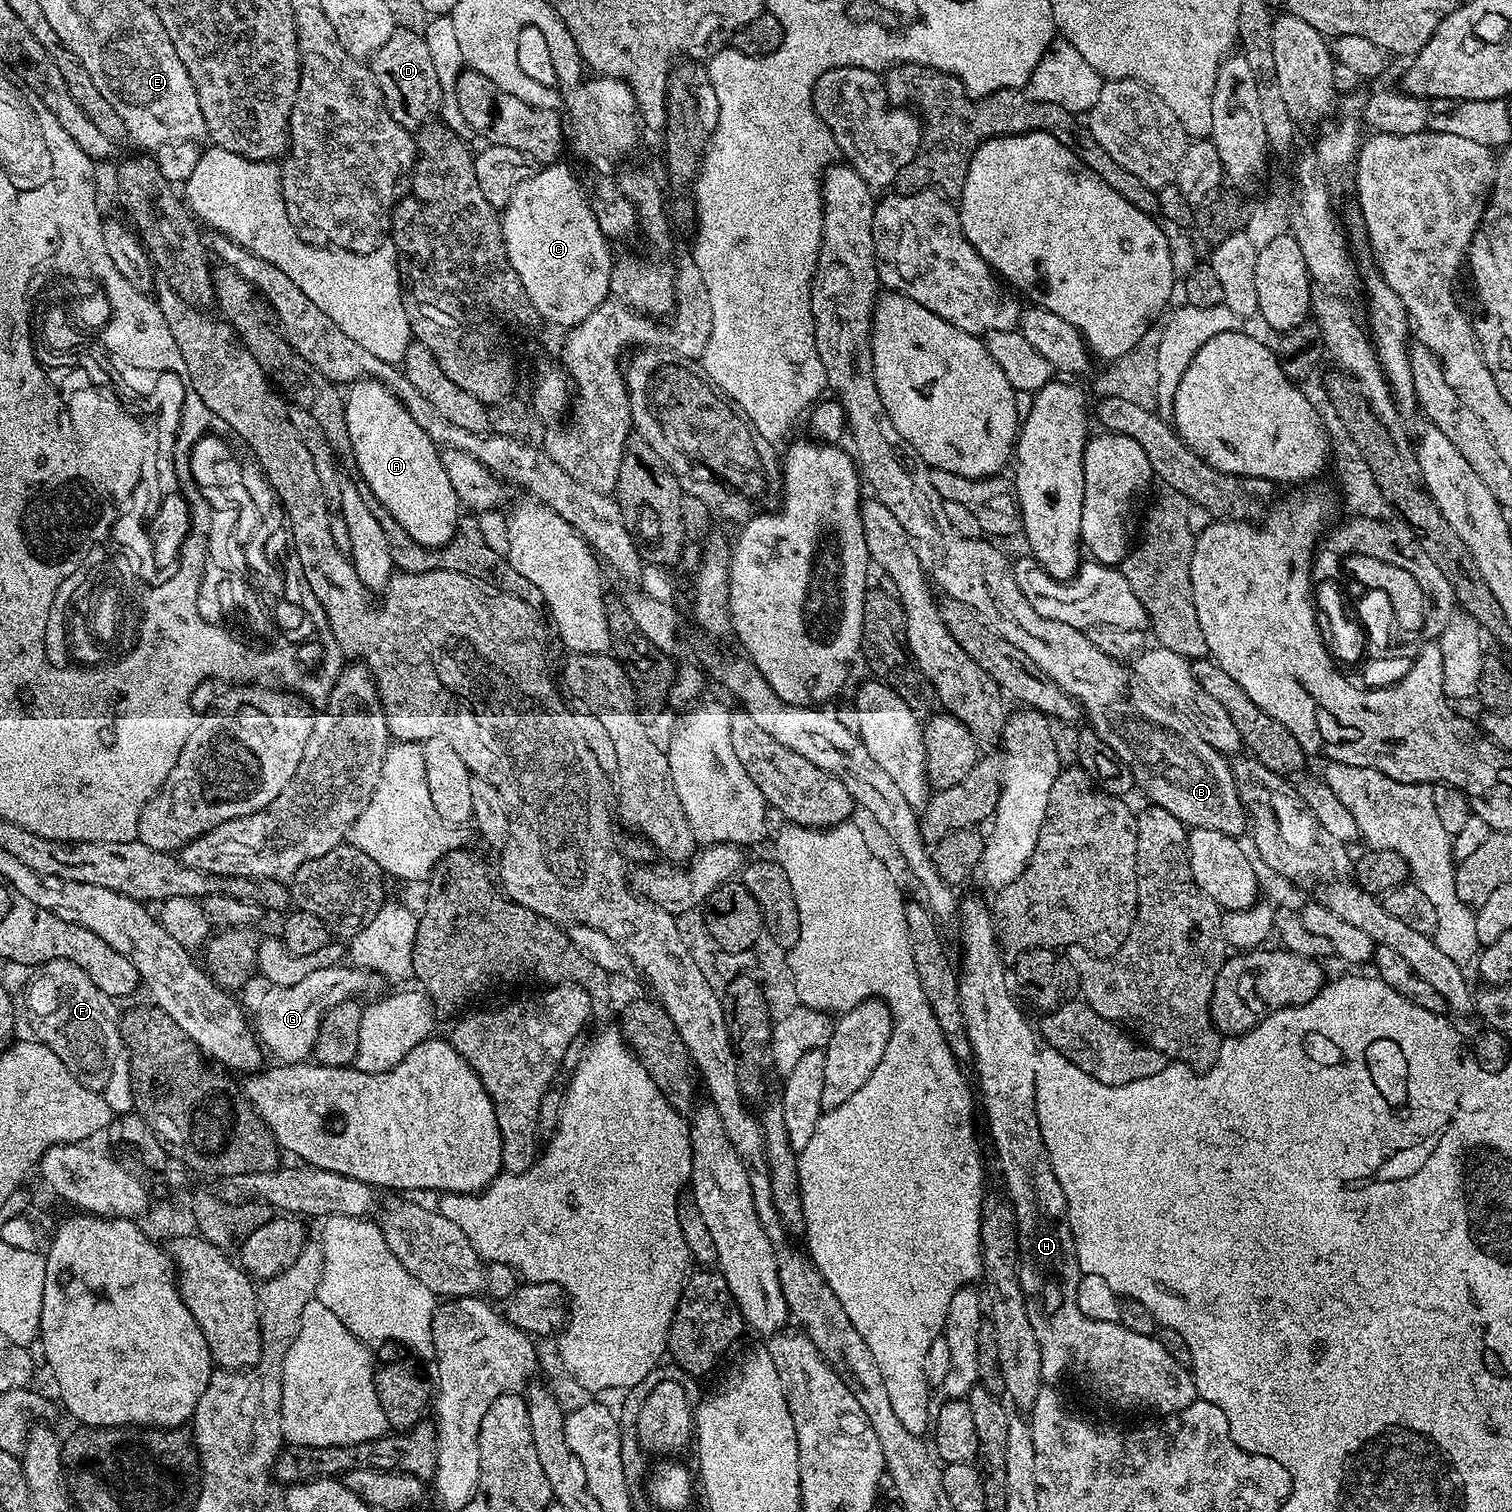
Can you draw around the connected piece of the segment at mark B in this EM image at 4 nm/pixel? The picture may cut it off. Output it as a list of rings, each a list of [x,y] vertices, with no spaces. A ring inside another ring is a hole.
[[[847,162],[833,163],[824,173],[822,191],[824,225],[816,273],[812,279],[814,338],[822,366],[826,370],[827,387],[836,391],[833,392],[835,399],[844,407],[855,459],[863,479],[872,483],[876,491],[873,492],[875,499],[880,500],[882,506],[886,506],[886,510],[898,518],[898,522],[902,522],[902,530],[906,530],[912,539],[918,562],[922,562],[931,583],[937,589],[944,588],[944,596],[953,596],[958,602],[966,602],[966,606],[980,615],[989,628],[993,628],[1002,638],[1014,642],[1014,646],[1018,646],[1018,650],[1022,650],[1022,654],[1026,654],[1026,658],[1030,658],[1030,662],[1042,670],[1042,674],[1046,674],[1046,678],[1054,678],[1054,682],[1058,682],[1058,686],[1062,686],[1062,690],[1066,690],[1066,694],[1070,694],[1080,705],[1086,720],[1088,716],[1087,723],[1098,734],[1098,738],[1102,738],[1106,746],[1110,746],[1110,750],[1114,750],[1114,754],[1118,754],[1118,758],[1130,766],[1139,791],[1144,791],[1151,803],[1174,814],[1174,818],[1181,820],[1189,829],[1222,830],[1222,834],[1227,836],[1243,837],[1243,832],[1244,835],[1246,832],[1246,809],[1236,788],[1229,757],[1202,742],[1195,728],[1173,708],[1155,700],[1136,679],[1127,663],[1102,654],[1102,650],[1090,642],[1087,631],[1066,626],[1066,622],[1054,622],[1054,618],[1042,618],[1042,614],[1038,614],[1038,610],[1026,602],[1026,594],[1022,594],[1018,588],[1010,560],[992,545],[995,543],[984,538],[962,537],[953,531],[950,519],[946,518],[944,501],[940,499],[938,490],[934,490],[934,482],[930,482],[928,465],[914,450],[914,446],[910,446],[910,442],[906,442],[906,438],[894,430],[894,422],[890,422],[890,414],[886,414],[886,406],[882,406],[882,394],[878,394],[874,378],[872,312],[876,309],[878,293],[882,288],[880,276],[876,273],[872,229],[877,197],[872,197],[875,196],[873,189]]]

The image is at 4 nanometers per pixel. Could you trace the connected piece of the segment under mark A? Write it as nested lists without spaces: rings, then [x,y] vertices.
[[[358,380],[344,396],[344,421],[356,459],[354,468],[360,471],[359,479],[370,486],[374,498],[386,506],[402,530],[406,530],[414,542],[427,548],[442,548],[451,543],[462,516],[462,505],[454,494],[454,486],[450,486],[450,478],[446,478],[438,445],[430,439],[426,430],[422,430],[422,426],[418,426],[418,422],[414,422],[414,418],[410,418],[400,399],[376,380]]]

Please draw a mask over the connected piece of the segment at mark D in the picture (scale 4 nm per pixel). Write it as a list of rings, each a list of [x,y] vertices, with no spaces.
[[[397,27],[396,32],[390,34],[390,38],[386,38],[386,42],[382,42],[382,46],[372,53],[370,67],[374,82],[378,82],[378,90],[382,90],[386,110],[394,122],[409,130],[419,130],[435,117],[432,115],[440,108],[442,93],[430,49],[419,31]]]

